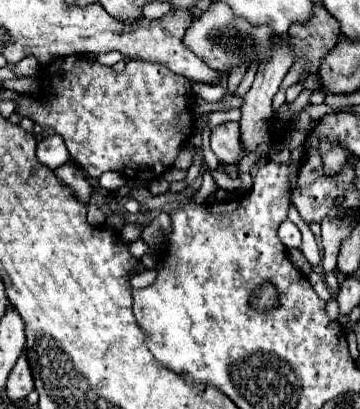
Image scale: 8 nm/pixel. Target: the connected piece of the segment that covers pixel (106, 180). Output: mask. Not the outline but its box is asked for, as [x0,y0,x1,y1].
[100,171,126,190]

